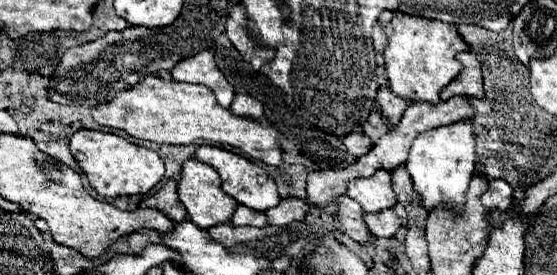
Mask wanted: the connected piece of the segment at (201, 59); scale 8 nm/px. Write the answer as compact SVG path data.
M202 51L198 55L178 63L172 69L172 79L210 87L218 99L218 105L222 105L224 109L228 109L234 99L234 87L226 81L226 77L218 69L216 59L210 51Z

